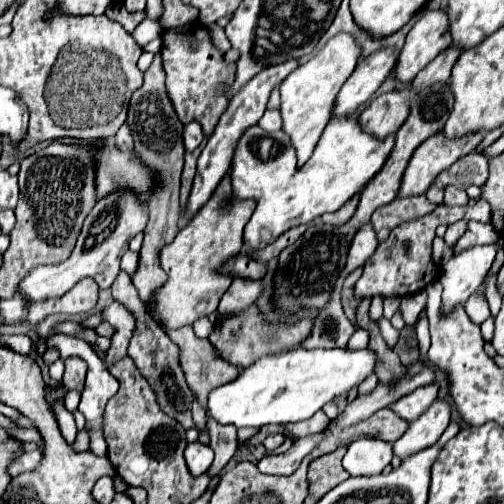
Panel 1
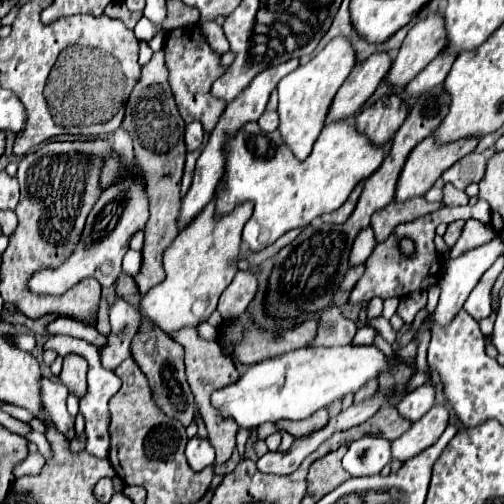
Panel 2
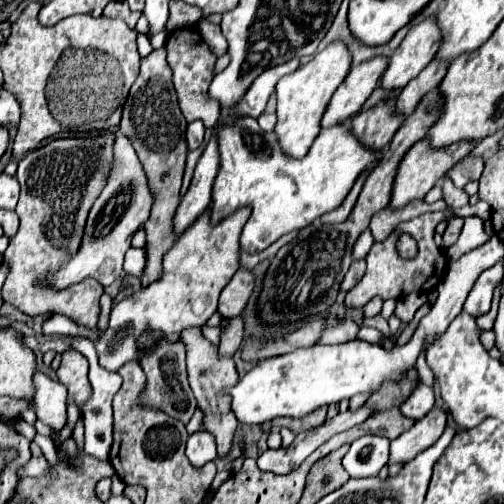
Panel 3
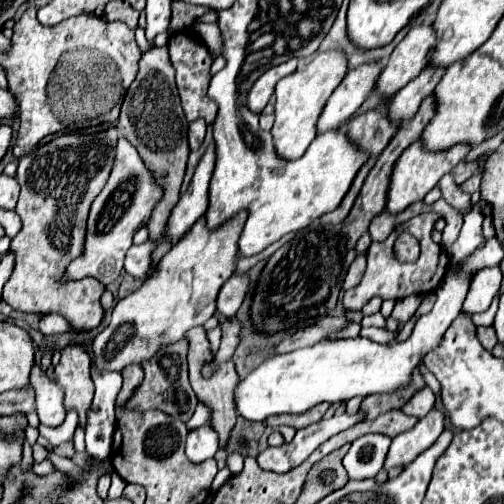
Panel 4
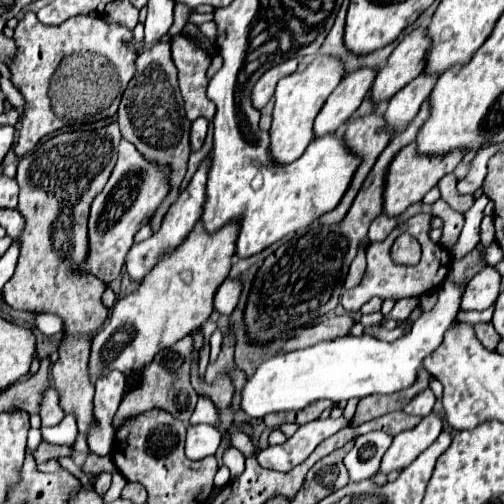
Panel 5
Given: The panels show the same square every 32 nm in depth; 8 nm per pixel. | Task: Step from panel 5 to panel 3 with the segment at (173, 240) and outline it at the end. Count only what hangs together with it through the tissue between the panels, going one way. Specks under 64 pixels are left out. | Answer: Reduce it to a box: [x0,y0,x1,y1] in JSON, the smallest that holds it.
[124,132,220,276]

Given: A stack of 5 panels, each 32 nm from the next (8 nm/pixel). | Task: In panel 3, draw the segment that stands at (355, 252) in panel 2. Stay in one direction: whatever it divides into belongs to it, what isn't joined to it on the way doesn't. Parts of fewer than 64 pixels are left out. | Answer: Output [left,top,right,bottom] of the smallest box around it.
[352,230,374,260]

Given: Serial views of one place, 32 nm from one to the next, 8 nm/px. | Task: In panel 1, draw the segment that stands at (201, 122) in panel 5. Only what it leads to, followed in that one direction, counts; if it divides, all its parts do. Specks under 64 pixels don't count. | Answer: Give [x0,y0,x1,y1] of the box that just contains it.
[182,122,204,152]

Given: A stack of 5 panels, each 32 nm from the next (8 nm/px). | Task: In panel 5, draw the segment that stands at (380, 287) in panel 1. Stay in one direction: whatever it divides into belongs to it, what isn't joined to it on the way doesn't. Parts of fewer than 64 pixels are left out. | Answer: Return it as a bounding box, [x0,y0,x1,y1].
[342,214,450,312]

